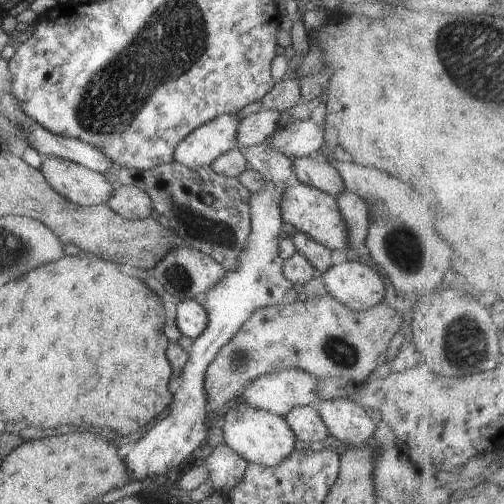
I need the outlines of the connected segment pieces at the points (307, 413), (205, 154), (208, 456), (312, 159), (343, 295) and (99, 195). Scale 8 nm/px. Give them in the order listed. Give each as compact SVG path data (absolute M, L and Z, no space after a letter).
M297 406L283 416L295 437L304 442L321 442L330 434L314 406Z
M220 115L195 128L177 145L173 160L191 169L211 165L224 151L237 146L238 120Z
M224 444L215 449L208 449L201 457L201 463L209 472L209 483L223 495L245 475L249 463L238 452L232 452L226 447Z
M310 155L293 160L292 168L297 179L306 186L321 190L337 197L344 192L345 184L341 174L328 162L327 158Z
M344 261L332 265L322 276L327 292L352 310L371 309L384 299L384 281L365 263Z
M46 157L39 169L58 194L79 206L106 203L114 192L103 174L63 158Z

